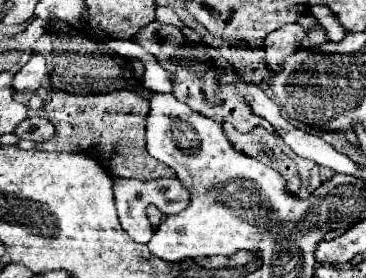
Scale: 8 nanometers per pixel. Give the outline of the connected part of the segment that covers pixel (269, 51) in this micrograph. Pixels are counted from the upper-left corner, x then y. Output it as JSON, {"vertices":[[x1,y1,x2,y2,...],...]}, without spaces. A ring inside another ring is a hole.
{"vertices":[[283,25,279,29,275,29,273,33,269,33,265,37,265,59,267,65,277,71,281,67,281,61,289,55,293,55,299,49,299,41,305,37,305,33,301,33,301,29,297,29,297,25]]}

